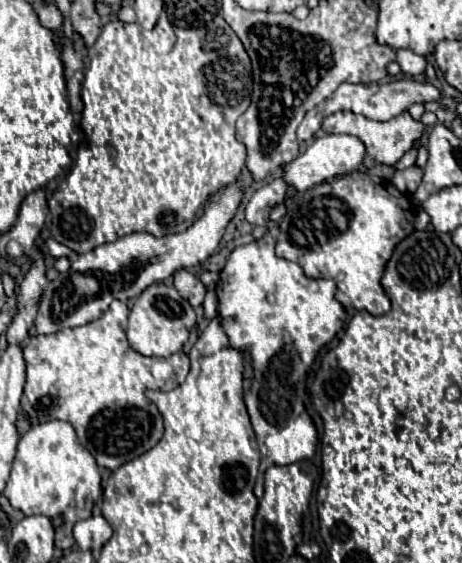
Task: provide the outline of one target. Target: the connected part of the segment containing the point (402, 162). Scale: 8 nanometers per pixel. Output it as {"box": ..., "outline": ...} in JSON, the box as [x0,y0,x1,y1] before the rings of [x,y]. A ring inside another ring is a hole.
{"box":[394,140,420,170],"outline":[[[416,140],[414,142],[414,146],[412,146],[412,150],[408,150],[400,160],[398,160],[398,164],[394,166],[396,170],[404,170],[404,168],[410,168],[414,162],[416,162],[416,154],[418,154],[418,146],[420,146],[420,140]]]}

